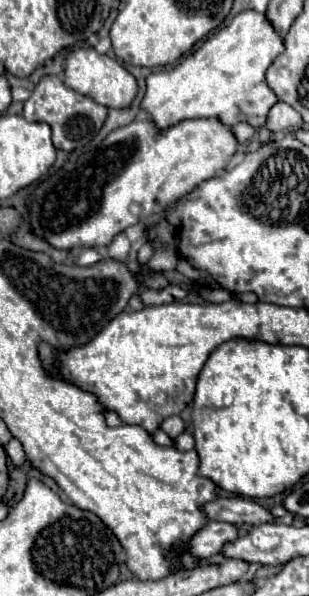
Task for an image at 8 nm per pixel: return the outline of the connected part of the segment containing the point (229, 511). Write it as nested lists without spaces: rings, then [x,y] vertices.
[[[232,497],[232,499],[216,499],[204,505],[204,513],[208,519],[212,521],[226,521],[226,523],[234,523],[238,527],[244,525],[262,525],[262,523],[272,523],[274,515],[264,509],[262,505],[258,505],[252,499],[244,499],[244,497]]]

